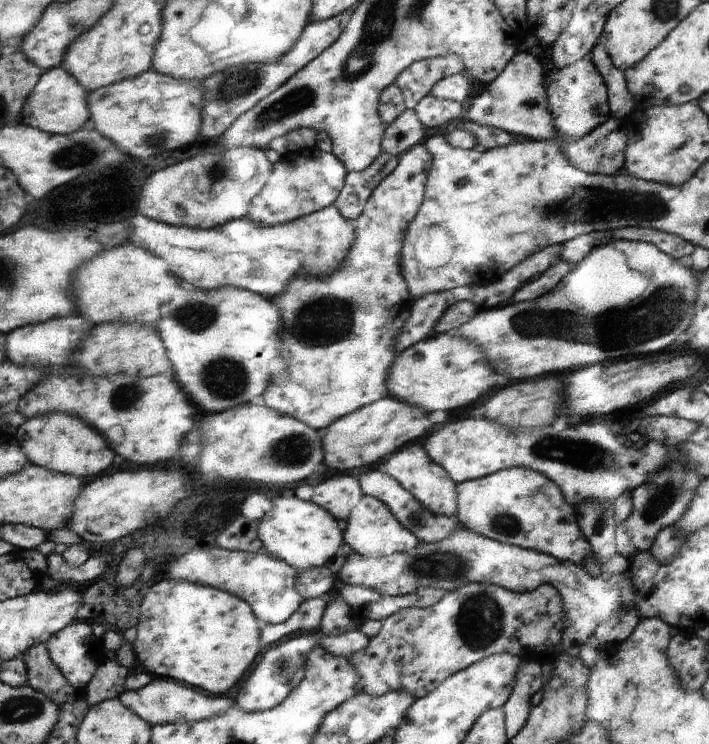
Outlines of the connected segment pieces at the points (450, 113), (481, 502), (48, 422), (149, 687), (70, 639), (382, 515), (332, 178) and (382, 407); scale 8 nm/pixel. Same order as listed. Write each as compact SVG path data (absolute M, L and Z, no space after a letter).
M428 94L413 109L426 128L440 128L440 126L454 122L463 116L466 105L450 99L440 100L439 97Z
M512 467L495 472L476 480L459 483L458 520L461 526L472 529L495 541L532 549L564 562L586 566L588 558L593 556L594 566L600 575L615 575L630 567L630 561L619 553L612 560L600 560L596 557L590 541L576 519L576 508L566 500L562 489L543 473L536 474L532 469Z
M54 412L48 416L36 416L27 420L14 433L24 452L31 457L32 465L50 468L64 476L80 476L90 480L105 474L115 456L115 449L109 440L88 424L83 417L74 416L72 412Z
M153 677L153 679L135 690L124 690L119 694L118 700L123 701L124 705L132 709L132 712L143 717L154 728L156 725L168 724L190 724L196 720L212 718L232 709L236 705L236 700L232 696L210 696L200 689L189 687L185 683L162 677Z
M83 621L68 624L47 642L52 660L77 690L85 688L95 676L98 664L92 651L99 645L91 626Z
M364 495L360 502L354 502L354 504L356 504L354 511L348 508L348 512L353 512L353 516L348 520L349 525L343 530L343 536L353 552L366 557L382 557L396 552L408 552L418 546L418 538L396 520L382 501L370 495Z
M315 146L284 154L276 162L276 176L272 176L272 184L251 200L246 218L260 226L276 226L324 210L339 198L348 174L346 165L335 153L324 152Z
M388 395L367 407L343 416L342 419L335 420L326 428L324 435L326 468L342 473L350 472L394 455L396 451L406 447L408 442L418 442L418 438L430 430L430 422L426 420L424 414L426 411Z

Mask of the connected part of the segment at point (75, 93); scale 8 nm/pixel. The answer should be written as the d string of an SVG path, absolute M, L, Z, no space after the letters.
M60 66L44 73L39 86L28 99L27 107L20 116L20 123L52 134L70 135L71 132L90 125L90 118L89 91Z

